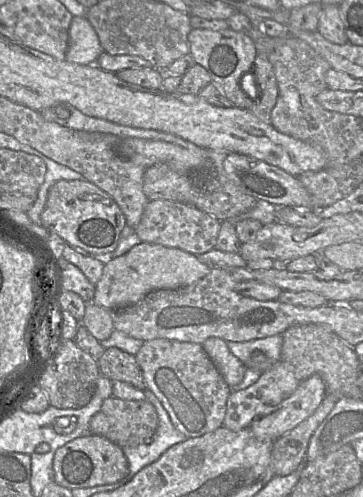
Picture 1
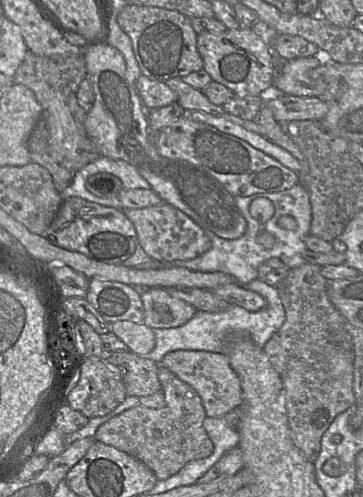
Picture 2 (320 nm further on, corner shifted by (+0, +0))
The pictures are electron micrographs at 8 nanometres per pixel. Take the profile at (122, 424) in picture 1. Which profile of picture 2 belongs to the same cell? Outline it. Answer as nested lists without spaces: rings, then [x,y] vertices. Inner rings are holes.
[[[160,365],[158,378],[165,397],[164,407],[152,409],[139,405],[125,410],[102,424],[94,438],[143,462],[158,480],[166,480],[187,463],[210,456],[214,446],[203,427],[206,412],[198,393]]]

